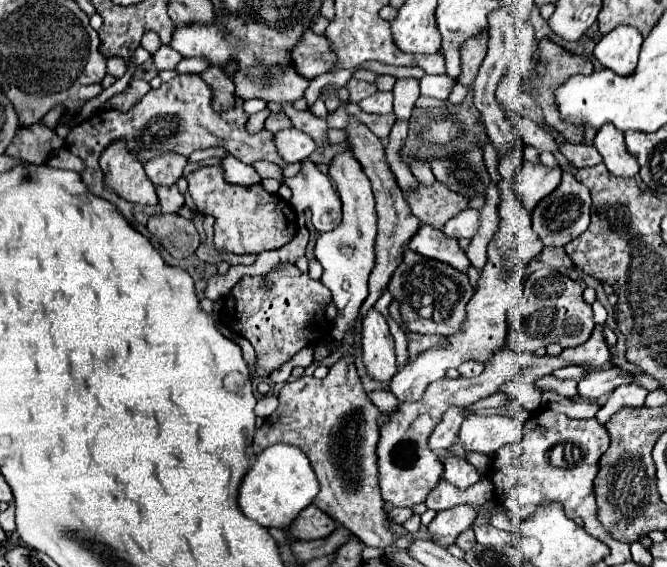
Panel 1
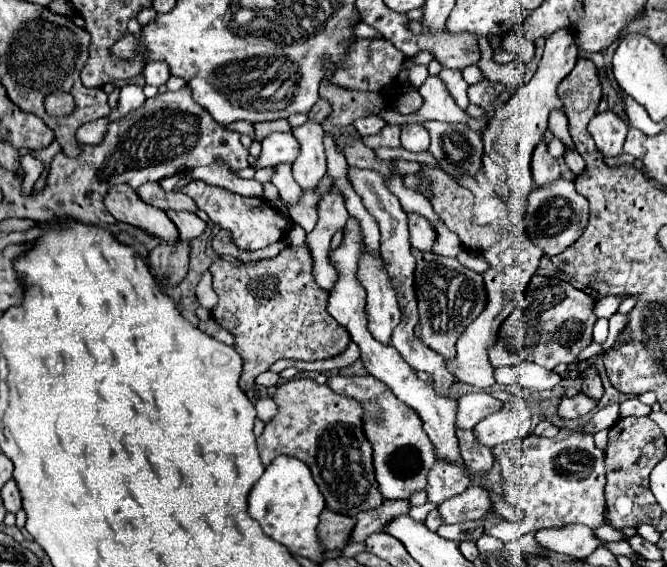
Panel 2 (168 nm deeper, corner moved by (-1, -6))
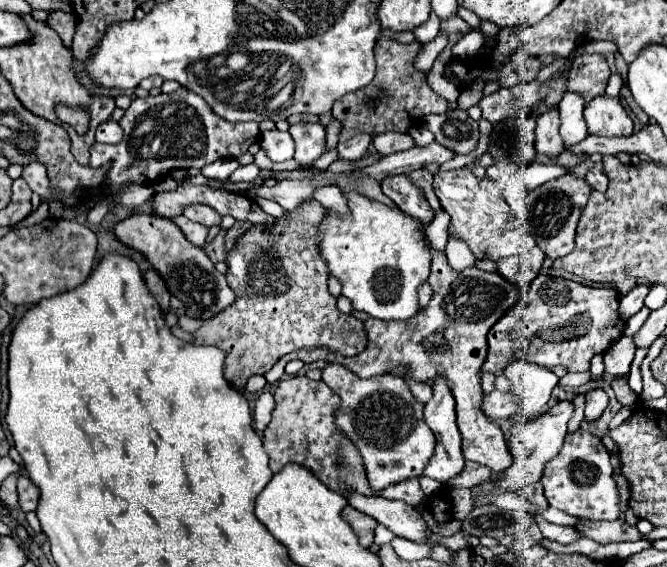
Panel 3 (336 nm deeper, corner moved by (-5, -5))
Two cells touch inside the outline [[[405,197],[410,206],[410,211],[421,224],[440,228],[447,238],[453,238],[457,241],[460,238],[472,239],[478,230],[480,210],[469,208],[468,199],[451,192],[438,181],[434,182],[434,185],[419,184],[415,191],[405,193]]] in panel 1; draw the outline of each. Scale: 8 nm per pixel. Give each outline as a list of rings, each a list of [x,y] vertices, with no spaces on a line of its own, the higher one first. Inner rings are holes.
[[[440,182],[434,185],[419,184],[415,191],[405,193],[410,211],[421,224],[435,228],[445,226],[454,216],[468,208],[468,199],[448,190]]]
[[[466,208],[451,218],[449,222],[446,222],[445,226],[441,227],[441,232],[446,235],[447,238],[453,238],[457,241],[460,238],[469,238],[476,234],[479,227],[480,210],[474,210],[472,208]]]

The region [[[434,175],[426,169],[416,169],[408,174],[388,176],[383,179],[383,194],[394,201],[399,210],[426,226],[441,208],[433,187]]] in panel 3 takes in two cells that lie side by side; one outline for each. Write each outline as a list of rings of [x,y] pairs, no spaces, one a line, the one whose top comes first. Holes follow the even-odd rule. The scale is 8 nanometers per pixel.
[[[416,169],[408,173],[408,178],[411,184],[416,185],[418,189],[424,191],[425,197],[427,198],[430,207],[433,208],[433,212],[436,212],[438,208],[441,208],[440,201],[435,194],[433,187],[434,175],[427,171],[426,169]]]
[[[408,174],[388,176],[380,184],[383,194],[392,199],[399,210],[423,226],[432,223],[435,217],[433,208],[430,207],[424,191],[411,184]]]

